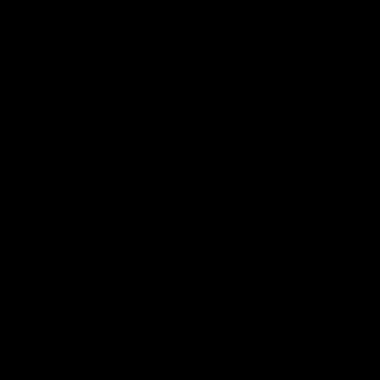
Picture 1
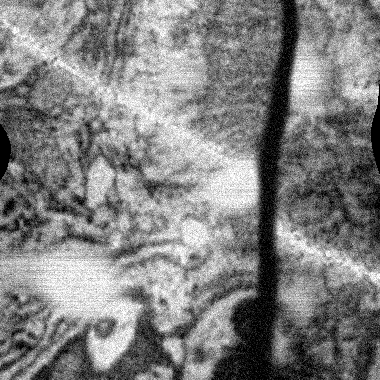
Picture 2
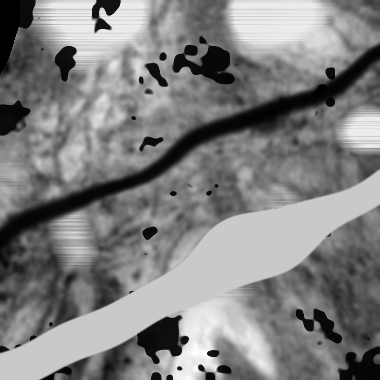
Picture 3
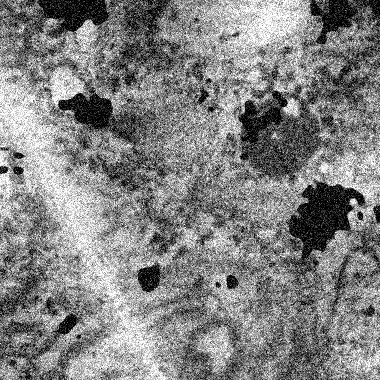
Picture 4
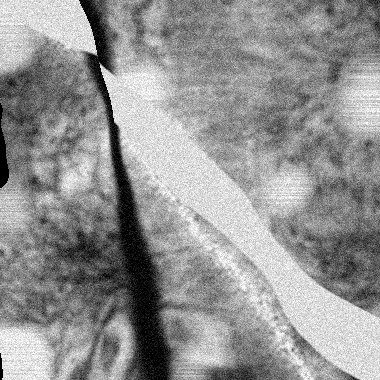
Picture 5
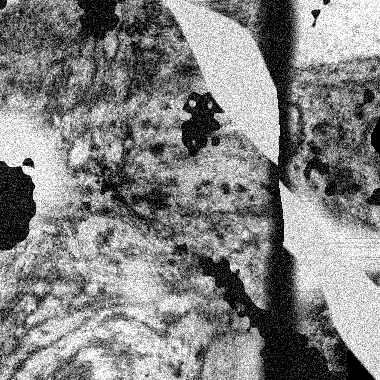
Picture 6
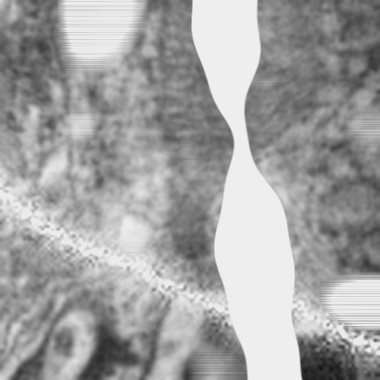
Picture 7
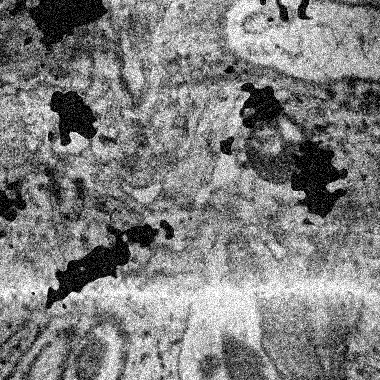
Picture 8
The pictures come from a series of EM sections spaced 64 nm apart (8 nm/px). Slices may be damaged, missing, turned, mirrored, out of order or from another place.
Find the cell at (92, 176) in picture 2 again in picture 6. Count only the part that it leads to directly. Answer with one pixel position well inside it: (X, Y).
(80, 151)

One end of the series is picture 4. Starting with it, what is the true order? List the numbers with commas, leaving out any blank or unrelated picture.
4, 6, 8, 3, 5, 7, 2

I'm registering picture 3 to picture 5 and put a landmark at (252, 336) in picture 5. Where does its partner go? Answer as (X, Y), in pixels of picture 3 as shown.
(299, 358)

